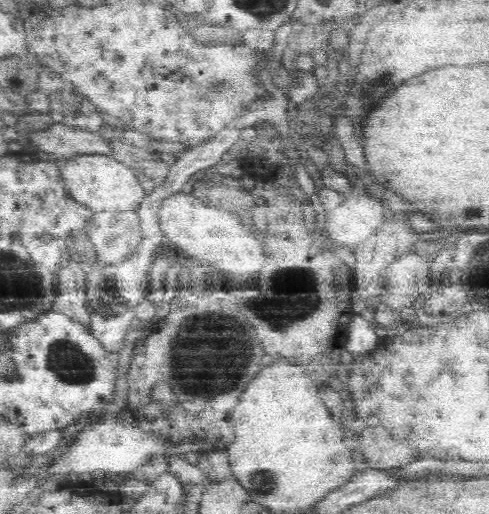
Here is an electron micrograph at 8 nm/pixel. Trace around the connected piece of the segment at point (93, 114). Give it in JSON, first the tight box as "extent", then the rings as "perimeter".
{"extent":[48,85,106,133],"perimeter":[[[67,85],[58,91],[48,91],[48,113],[56,123],[80,128],[88,132],[99,133],[106,125],[104,112],[91,99],[80,95]]]}

